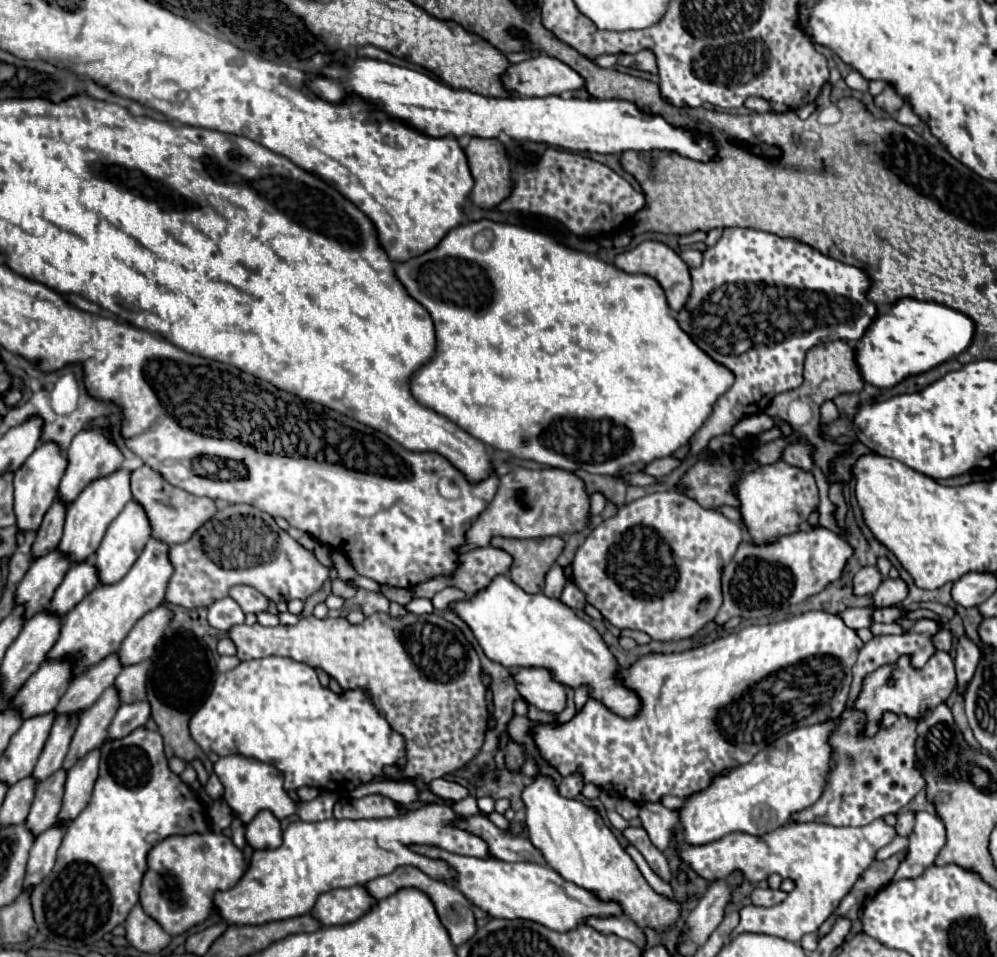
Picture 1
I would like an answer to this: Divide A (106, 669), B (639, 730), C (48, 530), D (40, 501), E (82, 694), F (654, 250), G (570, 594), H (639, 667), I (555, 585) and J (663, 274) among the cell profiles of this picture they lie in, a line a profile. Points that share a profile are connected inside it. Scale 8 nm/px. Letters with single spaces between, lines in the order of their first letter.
A E
B H
C
D
F J
G
I

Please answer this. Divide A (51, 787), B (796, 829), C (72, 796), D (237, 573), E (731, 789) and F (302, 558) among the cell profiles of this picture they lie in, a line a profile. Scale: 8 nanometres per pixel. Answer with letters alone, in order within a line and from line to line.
A
B
C
D F
E

